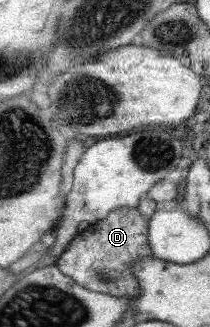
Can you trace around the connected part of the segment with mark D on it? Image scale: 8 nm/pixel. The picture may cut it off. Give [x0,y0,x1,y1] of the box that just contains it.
[54,207,151,299]

